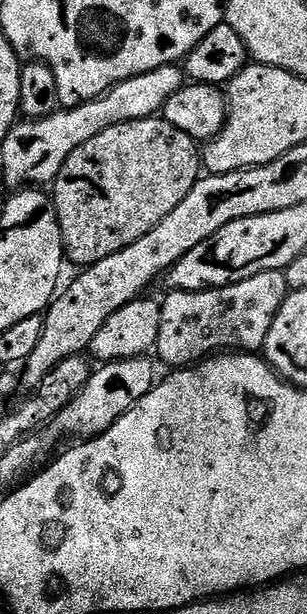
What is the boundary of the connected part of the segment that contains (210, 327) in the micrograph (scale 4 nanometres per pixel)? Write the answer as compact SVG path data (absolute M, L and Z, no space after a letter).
M267 280L231 283L227 287L204 293L166 293L166 298L163 298L161 302L161 323L155 347L156 357L158 359L161 357L169 368L188 368L218 352L264 351L267 332L271 332L271 324L275 320L279 308L284 304L286 294L290 293L290 289L283 280L263 281Z

